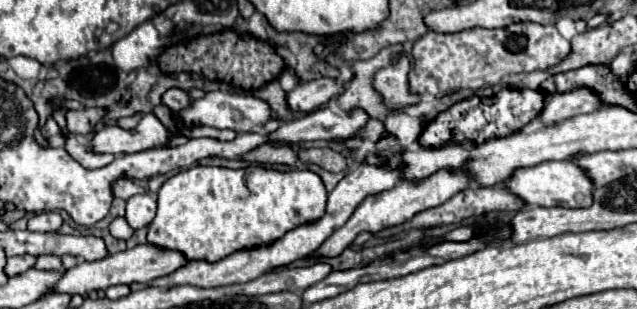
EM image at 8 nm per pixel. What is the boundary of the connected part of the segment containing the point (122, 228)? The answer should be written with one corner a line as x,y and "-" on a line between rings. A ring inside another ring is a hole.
114,219
114,221
110,223
110,235
116,237
116,239
128,241
128,239
134,235
134,229
126,223
126,219

